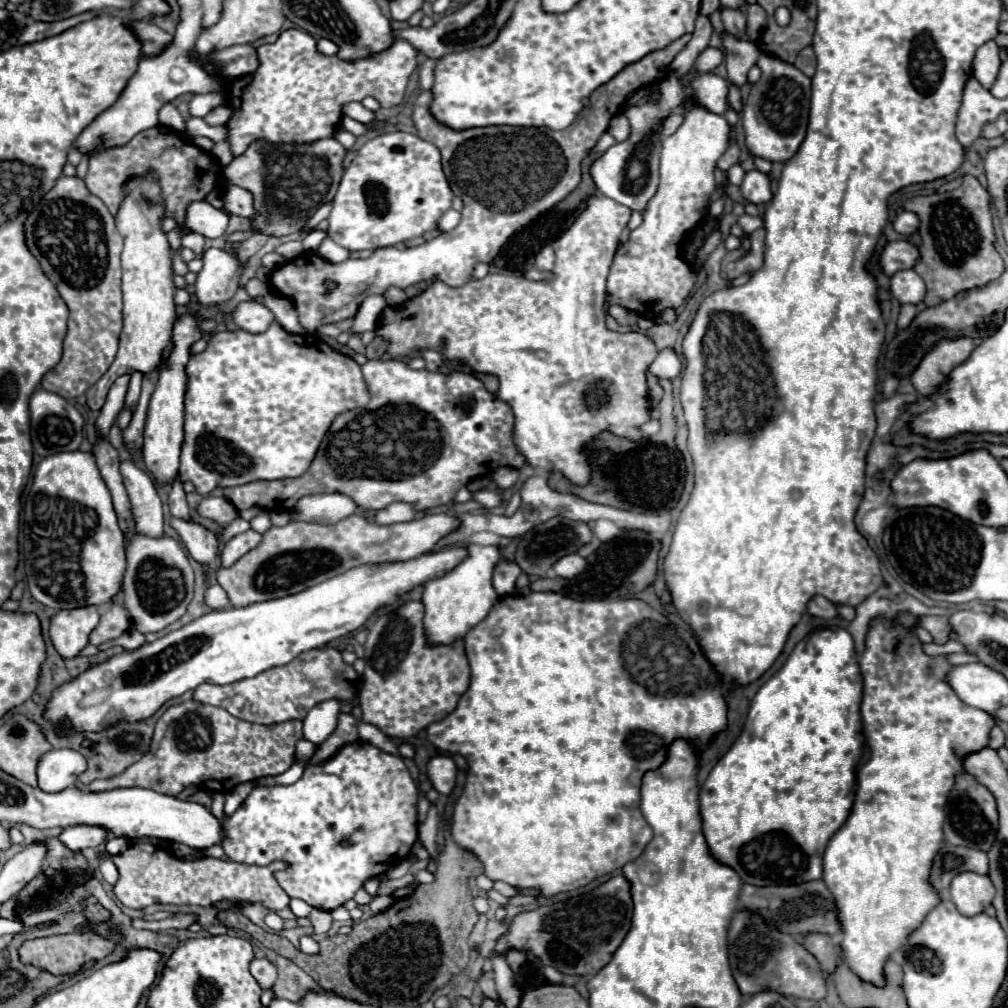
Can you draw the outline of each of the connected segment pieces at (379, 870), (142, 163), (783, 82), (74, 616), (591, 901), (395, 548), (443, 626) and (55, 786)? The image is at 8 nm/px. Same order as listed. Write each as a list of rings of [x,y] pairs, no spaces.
[[[356,740],[352,744],[342,746],[332,758],[326,760],[326,764],[320,766],[308,766],[302,774],[302,778],[294,784],[288,786],[256,786],[248,798],[240,804],[240,808],[226,818],[224,826],[224,842],[220,842],[220,846],[224,848],[224,854],[232,860],[232,862],[240,862],[240,864],[258,864],[258,866],[266,866],[270,862],[284,862],[286,870],[276,874],[278,884],[282,886],[282,890],[290,896],[290,898],[302,898],[306,900],[310,906],[320,908],[320,910],[328,910],[332,912],[334,908],[342,906],[346,900],[354,898],[356,890],[370,878],[388,872],[392,866],[396,866],[398,862],[402,862],[406,856],[410,856],[410,850],[414,846],[414,842],[418,840],[418,812],[416,812],[416,802],[418,802],[418,788],[414,784],[414,780],[410,778],[410,772],[406,768],[406,764],[402,762],[400,756],[392,756],[386,754],[382,750],[378,750],[376,746],[370,746],[370,742],[364,740]]]
[[[154,126],[148,128],[128,146],[114,146],[114,148],[104,148],[98,146],[92,156],[90,156],[90,166],[86,174],[86,186],[88,190],[98,196],[112,214],[116,214],[122,198],[124,198],[124,184],[130,176],[142,176],[148,170],[158,172],[158,180],[162,186],[162,196],[166,200],[166,214],[174,216],[178,224],[184,222],[186,206],[194,200],[204,200],[210,190],[216,188],[218,178],[220,178],[220,166],[212,160],[212,156],[198,146],[194,146],[182,132],[164,128],[164,126]]]
[[[768,54],[760,56],[758,66],[762,70],[762,76],[752,86],[746,106],[742,110],[746,144],[750,148],[750,154],[754,156],[762,156],[770,162],[786,162],[796,154],[806,136],[810,108],[810,78],[802,74],[796,66]]]
[[[96,606],[58,610],[50,620],[50,640],[62,658],[74,658],[88,644],[88,636],[96,624]]]
[[[618,874],[586,894],[516,914],[508,924],[508,932],[496,940],[494,950],[502,956],[506,950],[516,948],[534,954],[542,964],[554,966],[562,974],[592,976],[610,962],[630,928],[630,918],[630,884]]]
[[[352,514],[338,524],[288,522],[282,528],[272,526],[262,534],[260,546],[244,554],[234,566],[216,570],[216,580],[228,594],[232,606],[248,606],[254,602],[274,600],[288,594],[298,594],[354,566],[372,562],[394,562],[416,558],[434,550],[436,542],[458,526],[452,514],[422,516],[402,524],[370,524],[362,514]]]
[[[468,546],[468,558],[460,562],[446,576],[430,580],[424,584],[422,604],[424,604],[424,634],[430,646],[448,646],[456,640],[462,640],[466,632],[482,622],[498,600],[498,594],[492,588],[492,572],[500,562],[500,550],[496,546]]]
[[[50,750],[36,766],[38,788],[44,792],[60,792],[74,786],[78,776],[86,770],[86,758],[76,750]]]

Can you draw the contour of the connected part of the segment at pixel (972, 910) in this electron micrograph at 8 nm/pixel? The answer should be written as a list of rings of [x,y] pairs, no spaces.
[[[960,872],[950,884],[950,898],[964,916],[974,916],[992,902],[994,884],[986,874]]]

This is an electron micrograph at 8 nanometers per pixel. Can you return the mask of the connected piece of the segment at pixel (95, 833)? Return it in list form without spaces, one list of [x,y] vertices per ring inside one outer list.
[[[70,826],[70,828],[64,828],[58,836],[58,840],[72,852],[84,850],[84,848],[96,848],[104,844],[106,838],[108,838],[108,832],[100,830],[98,826]]]

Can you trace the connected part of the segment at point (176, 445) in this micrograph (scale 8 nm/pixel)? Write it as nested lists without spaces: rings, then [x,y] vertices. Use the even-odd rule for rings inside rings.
[[[182,316],[174,324],[172,342],[174,352],[166,364],[166,368],[160,372],[160,378],[156,382],[156,390],[150,398],[148,416],[144,424],[144,446],[142,446],[142,458],[148,468],[148,472],[154,476],[158,484],[172,484],[178,478],[178,458],[180,458],[180,446],[184,440],[184,392],[186,392],[186,374],[184,366],[190,356],[190,344],[194,344],[200,338],[198,330],[198,318],[196,316]]]

